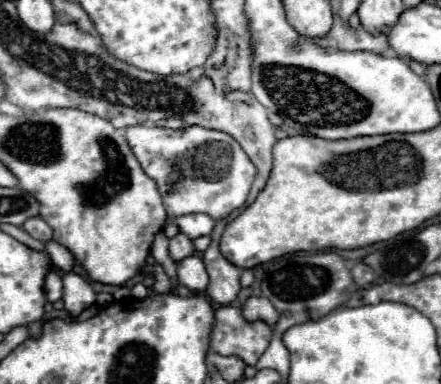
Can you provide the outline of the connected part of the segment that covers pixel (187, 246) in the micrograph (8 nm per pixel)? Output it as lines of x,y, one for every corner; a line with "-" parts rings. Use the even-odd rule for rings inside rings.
178,233
176,237
170,239
170,255
172,255
174,261
180,261
180,259
192,255
192,253
194,253
194,243
188,235

